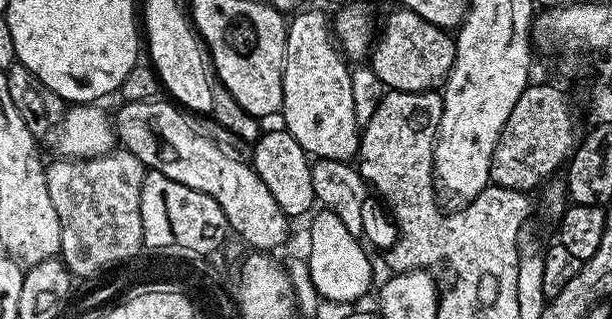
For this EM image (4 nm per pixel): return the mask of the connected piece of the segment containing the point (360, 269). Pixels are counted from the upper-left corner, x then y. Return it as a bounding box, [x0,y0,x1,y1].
[305,209,373,303]

